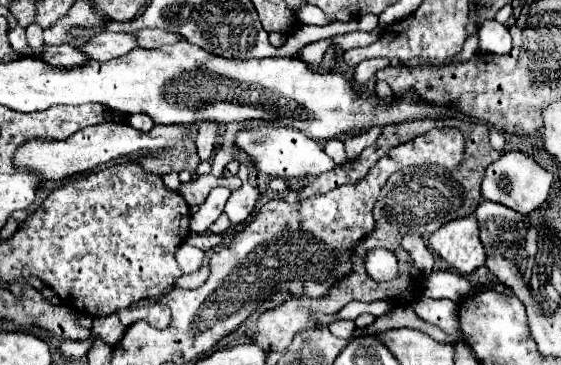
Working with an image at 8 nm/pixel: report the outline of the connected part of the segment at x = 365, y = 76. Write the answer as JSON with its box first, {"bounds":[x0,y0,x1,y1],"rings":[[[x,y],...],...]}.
{"bounds":[354,60,390,86],"rings":[[[368,60],[368,62],[364,62],[362,66],[356,66],[356,70],[354,70],[354,82],[358,84],[358,86],[366,86],[372,78],[374,78],[374,74],[380,70],[380,68],[386,68],[390,62],[386,62],[386,60]]]}

